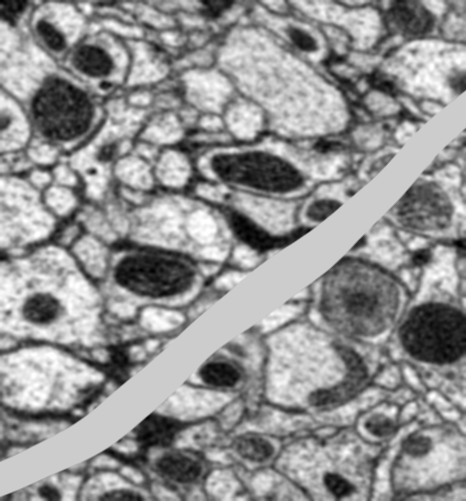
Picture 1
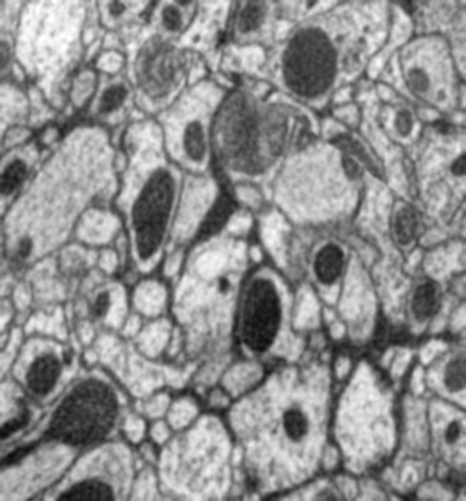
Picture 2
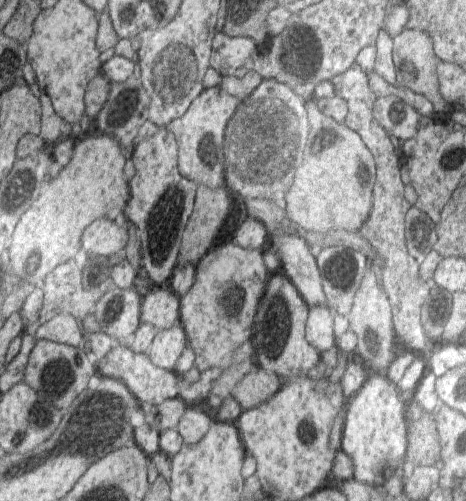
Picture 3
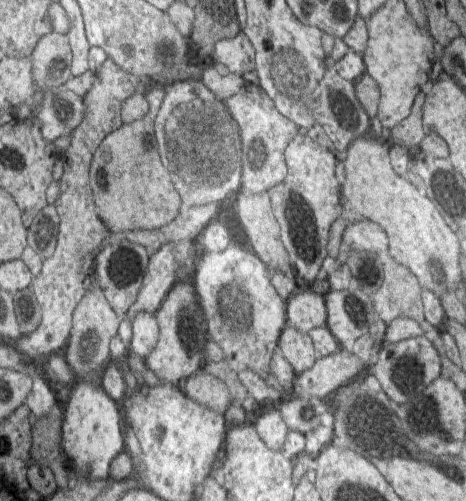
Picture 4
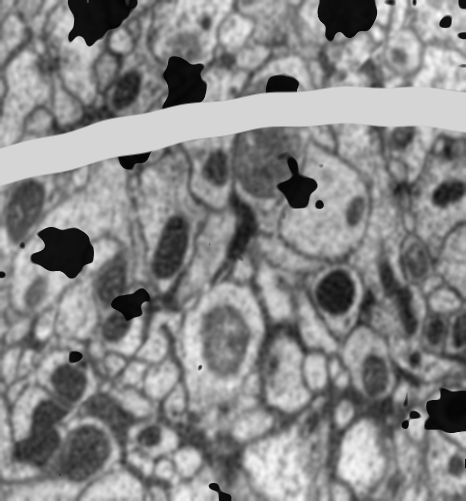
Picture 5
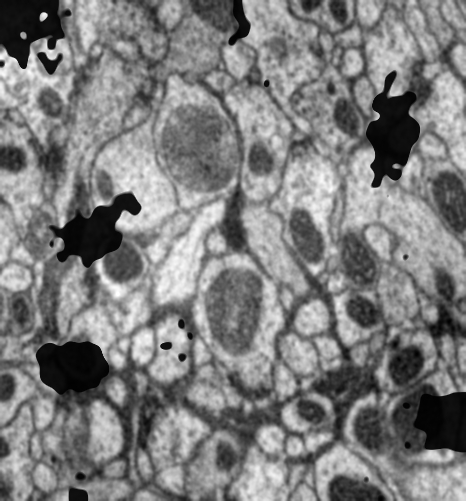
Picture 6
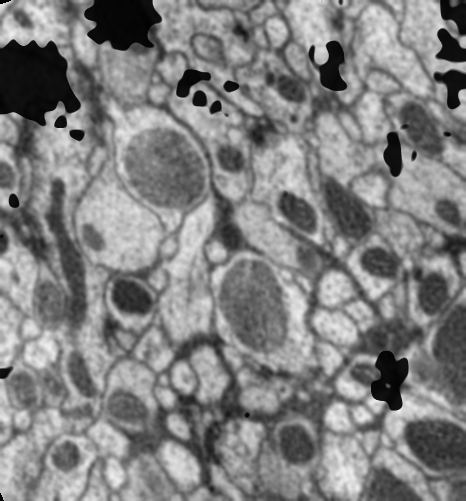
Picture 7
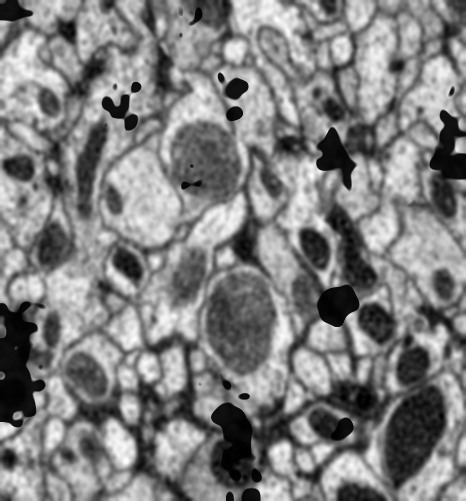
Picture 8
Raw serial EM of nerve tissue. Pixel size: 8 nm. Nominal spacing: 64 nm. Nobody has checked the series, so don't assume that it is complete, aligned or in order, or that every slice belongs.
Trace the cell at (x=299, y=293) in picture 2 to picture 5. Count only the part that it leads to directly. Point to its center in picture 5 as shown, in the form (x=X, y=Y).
(x=314, y=369)

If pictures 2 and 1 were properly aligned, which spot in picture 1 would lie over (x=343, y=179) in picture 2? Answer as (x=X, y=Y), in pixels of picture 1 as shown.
(x=305, y=392)

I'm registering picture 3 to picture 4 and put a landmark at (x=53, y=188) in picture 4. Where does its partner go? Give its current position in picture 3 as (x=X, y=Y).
(x=412, y=188)

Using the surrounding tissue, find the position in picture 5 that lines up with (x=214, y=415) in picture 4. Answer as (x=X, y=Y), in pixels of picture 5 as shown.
(x=244, y=445)

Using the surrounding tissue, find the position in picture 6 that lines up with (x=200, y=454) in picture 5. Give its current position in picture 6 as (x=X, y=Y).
(x=258, y=427)

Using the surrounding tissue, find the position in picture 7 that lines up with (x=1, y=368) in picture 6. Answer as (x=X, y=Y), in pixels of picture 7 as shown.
(x=57, y=442)

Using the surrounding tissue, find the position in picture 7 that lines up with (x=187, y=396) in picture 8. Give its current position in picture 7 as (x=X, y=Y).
(x=231, y=397)

